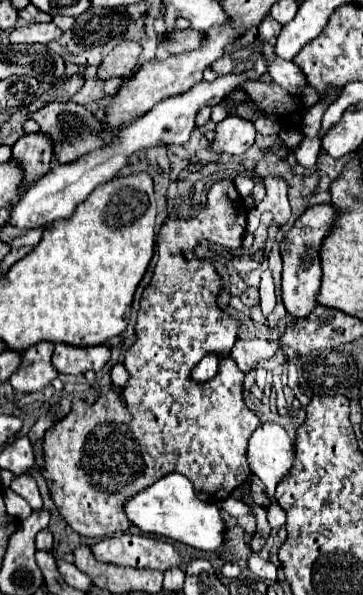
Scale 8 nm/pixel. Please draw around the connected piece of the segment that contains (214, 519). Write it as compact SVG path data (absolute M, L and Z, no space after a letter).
M169 473L145 491L137 493L125 503L125 513L143 533L163 535L201 551L217 551L225 543L225 519L221 517L219 507L201 501L193 489L193 483L181 473Z

